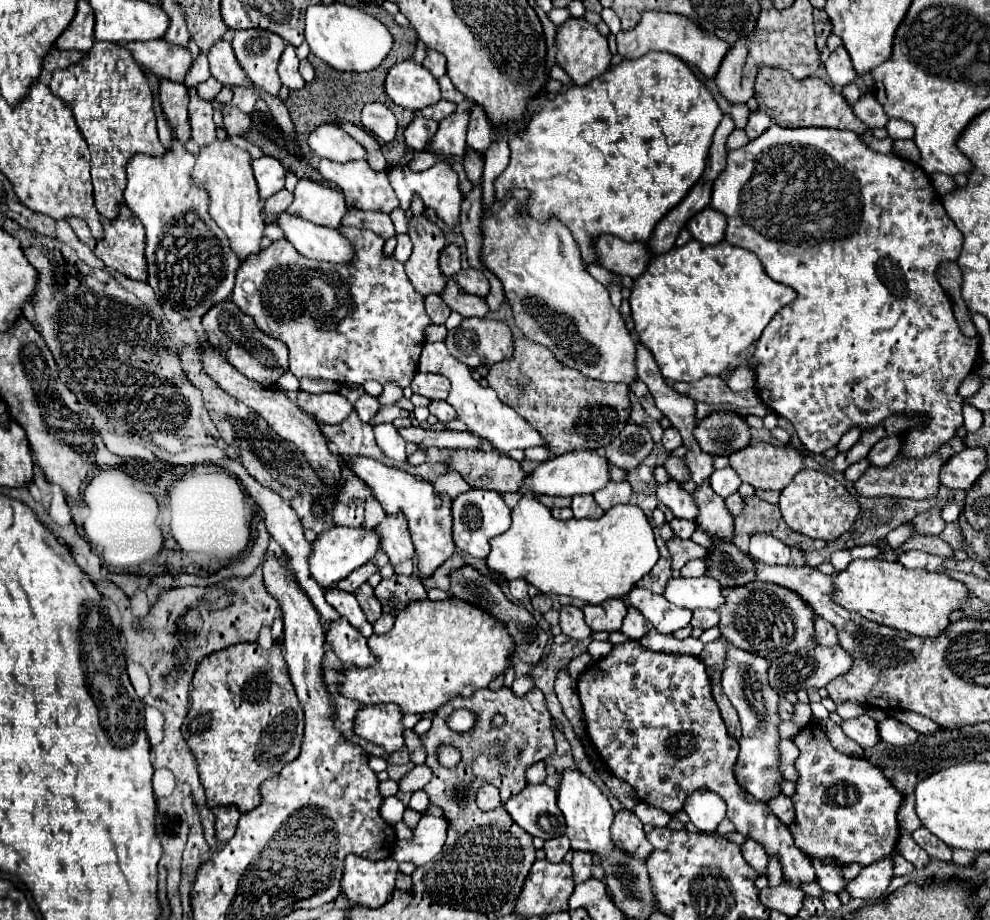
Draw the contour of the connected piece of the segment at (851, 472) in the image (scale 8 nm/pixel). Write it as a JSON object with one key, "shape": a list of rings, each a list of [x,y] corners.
{"shape":[[[862,458],[860,462],[856,462],[856,464],[852,464],[846,472],[844,472],[844,476],[846,476],[846,480],[850,480],[850,482],[856,482],[862,474],[864,474],[864,470],[870,466],[870,460],[868,458]]]}

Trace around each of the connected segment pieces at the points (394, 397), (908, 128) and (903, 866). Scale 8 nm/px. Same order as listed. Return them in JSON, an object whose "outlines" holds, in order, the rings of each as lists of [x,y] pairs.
{"outlines":[[[[384,384],[384,390],[378,396],[378,402],[382,406],[390,406],[390,404],[396,404],[400,398],[402,398],[402,390],[396,384]]],[[[890,119],[886,125],[888,136],[892,140],[898,140],[898,138],[912,138],[914,136],[914,126],[910,122],[906,122],[900,119]]],[[[894,854],[894,874],[896,876],[904,876],[904,874],[910,874],[914,870],[914,866],[910,862],[906,862],[900,854]]]]}

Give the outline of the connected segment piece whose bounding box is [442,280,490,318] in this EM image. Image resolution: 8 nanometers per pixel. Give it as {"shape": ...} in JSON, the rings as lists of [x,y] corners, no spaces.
{"shape":[[[448,280],[446,288],[442,292],[442,300],[448,304],[450,310],[462,314],[464,318],[470,318],[470,316],[484,318],[490,310],[482,296],[474,296],[474,294],[464,292],[454,280]]]}

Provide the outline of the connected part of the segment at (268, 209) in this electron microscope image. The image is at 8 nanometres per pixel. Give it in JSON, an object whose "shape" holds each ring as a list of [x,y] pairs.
{"shape":[[[284,188],[284,190],[276,192],[274,196],[270,196],[270,198],[266,200],[264,212],[270,214],[270,216],[274,216],[274,214],[278,214],[278,212],[284,212],[284,210],[292,204],[292,200],[294,200],[294,194]]]}

